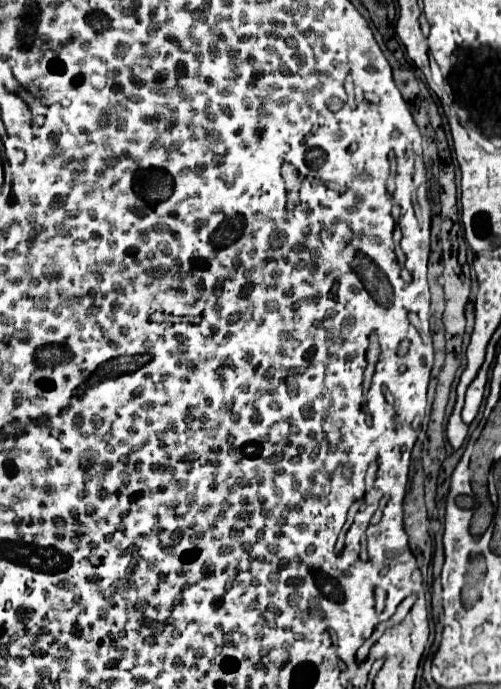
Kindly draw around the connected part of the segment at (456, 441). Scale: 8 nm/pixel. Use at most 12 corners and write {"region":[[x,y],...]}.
{"region":[[457,405],[449,423],[447,439],[453,449],[463,445],[469,425]]}

